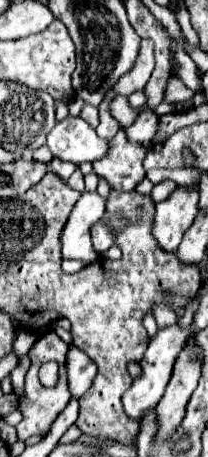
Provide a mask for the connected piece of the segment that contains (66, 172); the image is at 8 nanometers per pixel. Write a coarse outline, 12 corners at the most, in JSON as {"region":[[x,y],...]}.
{"region":[[53,159],[49,169],[57,173],[63,181],[67,181],[75,165],[67,161]]}

